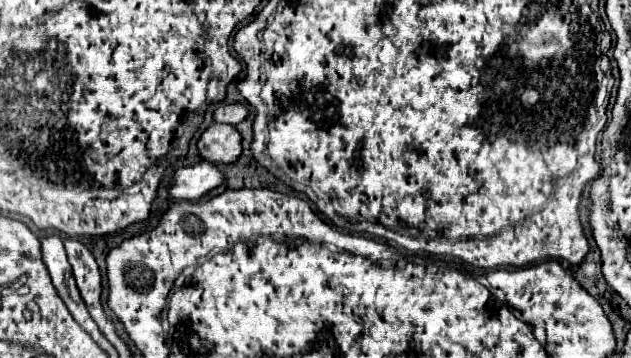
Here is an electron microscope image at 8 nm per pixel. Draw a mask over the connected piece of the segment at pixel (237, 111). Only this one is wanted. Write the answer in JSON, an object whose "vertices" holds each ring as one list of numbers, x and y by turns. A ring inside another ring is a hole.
{"vertices":[[222,104,214,110,214,122,236,126,248,116,248,108,242,104]]}

